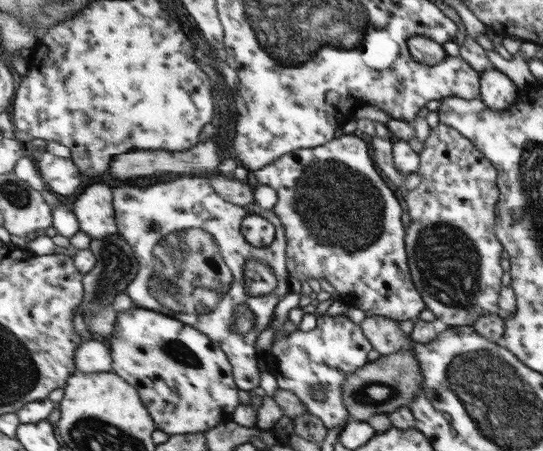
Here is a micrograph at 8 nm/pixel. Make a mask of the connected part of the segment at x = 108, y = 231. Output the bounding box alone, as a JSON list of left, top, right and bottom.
[74,184,120,239]

